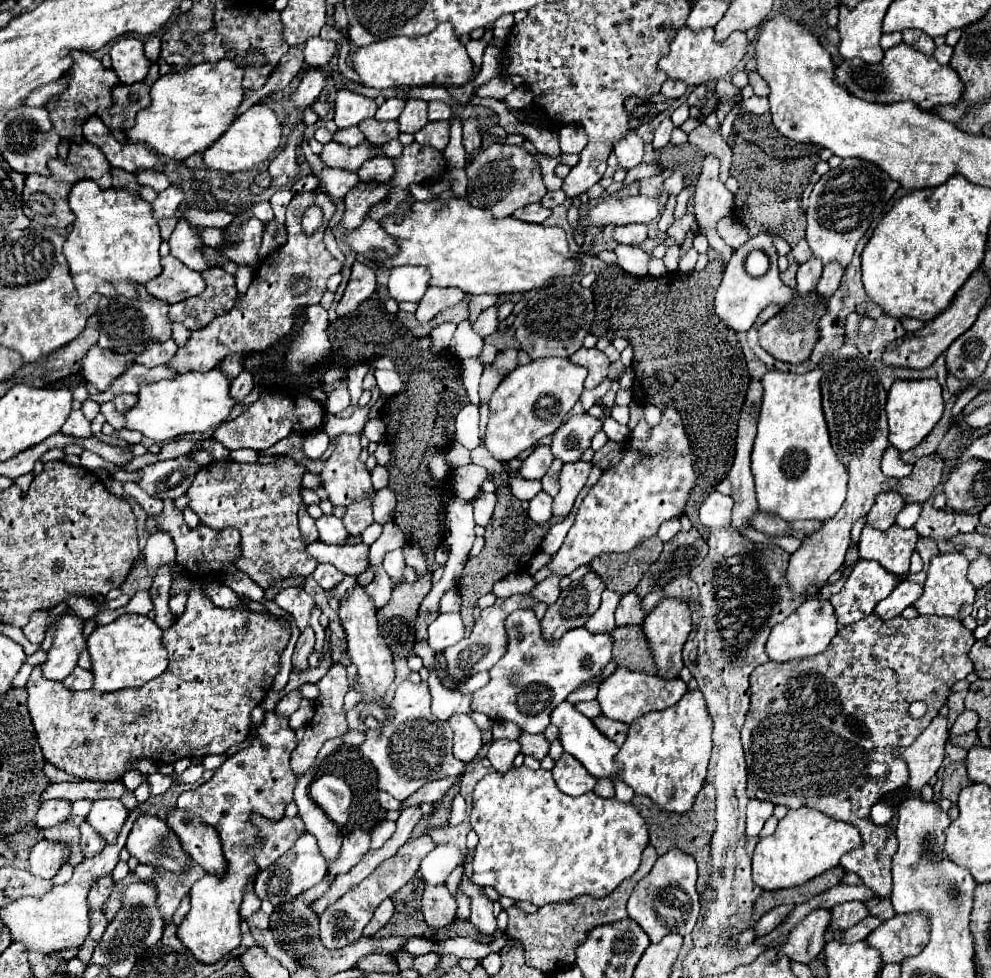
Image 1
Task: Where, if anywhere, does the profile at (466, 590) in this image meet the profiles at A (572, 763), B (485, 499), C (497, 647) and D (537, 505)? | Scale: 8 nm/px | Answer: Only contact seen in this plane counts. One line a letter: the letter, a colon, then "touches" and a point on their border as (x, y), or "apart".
A: apart
B: touches (493, 510)
C: touches (471, 628)
D: touches (533, 521)

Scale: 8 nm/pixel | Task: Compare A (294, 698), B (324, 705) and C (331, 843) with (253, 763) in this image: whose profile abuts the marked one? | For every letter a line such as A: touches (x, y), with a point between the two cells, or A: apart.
A: touches (280, 716)
B: touches (289, 761)
C: touches (294, 788)

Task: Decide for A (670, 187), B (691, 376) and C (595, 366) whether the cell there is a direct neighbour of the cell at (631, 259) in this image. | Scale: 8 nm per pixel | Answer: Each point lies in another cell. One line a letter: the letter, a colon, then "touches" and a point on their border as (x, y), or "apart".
A: apart
B: touches (631, 273)
C: apart

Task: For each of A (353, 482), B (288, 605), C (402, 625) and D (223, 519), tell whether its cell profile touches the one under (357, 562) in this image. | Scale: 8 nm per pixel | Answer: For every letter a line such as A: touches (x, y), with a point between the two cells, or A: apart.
A: apart
B: apart
C: apart
D: touches (309, 555)

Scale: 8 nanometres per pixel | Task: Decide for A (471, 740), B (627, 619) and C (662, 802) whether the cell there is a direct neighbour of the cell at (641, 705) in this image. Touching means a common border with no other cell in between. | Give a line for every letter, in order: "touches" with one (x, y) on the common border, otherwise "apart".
A: apart
B: apart
C: touches (659, 710)

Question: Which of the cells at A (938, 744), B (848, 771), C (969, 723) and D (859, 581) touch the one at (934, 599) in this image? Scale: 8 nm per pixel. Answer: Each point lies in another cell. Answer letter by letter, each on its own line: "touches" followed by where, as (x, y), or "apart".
A: apart
B: touches (942, 615)
C: apart
D: apart

